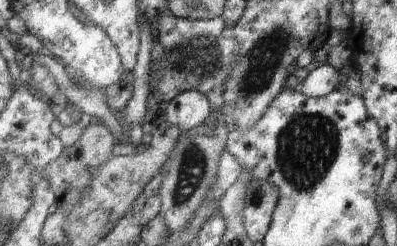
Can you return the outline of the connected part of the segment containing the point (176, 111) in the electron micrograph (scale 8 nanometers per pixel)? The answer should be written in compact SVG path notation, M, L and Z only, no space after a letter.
M190 90L169 100L165 115L173 126L182 128L184 133L192 131L209 121L213 114L213 105L207 95Z

